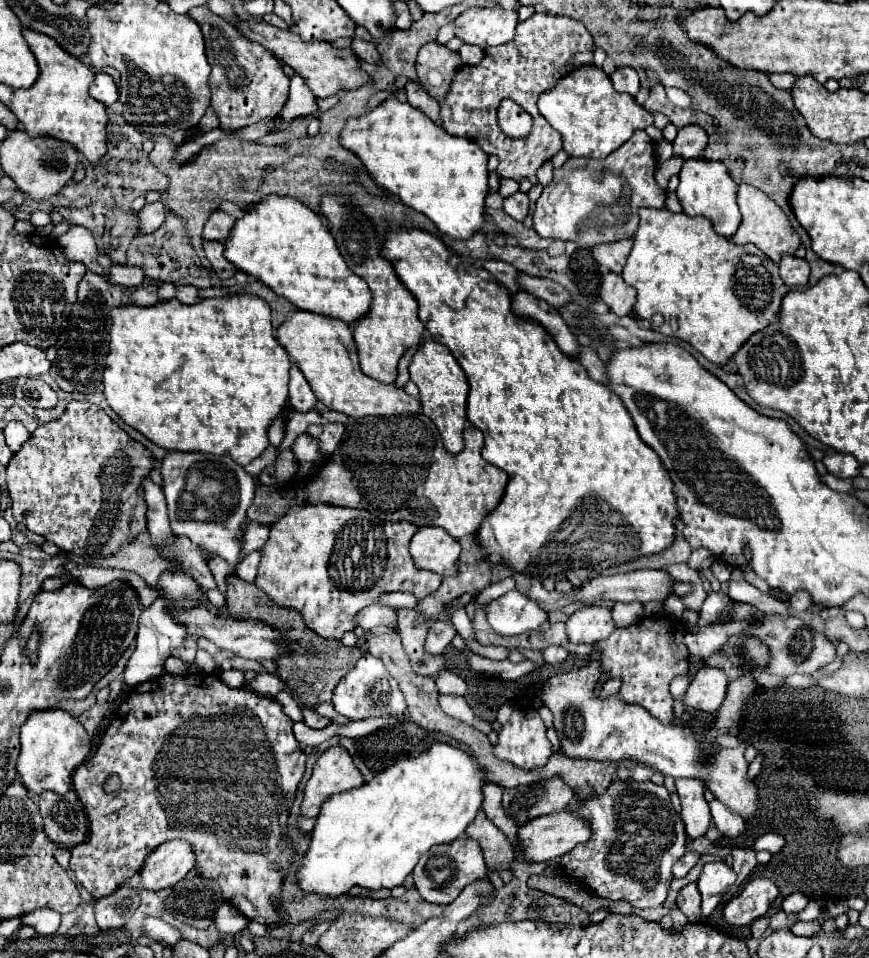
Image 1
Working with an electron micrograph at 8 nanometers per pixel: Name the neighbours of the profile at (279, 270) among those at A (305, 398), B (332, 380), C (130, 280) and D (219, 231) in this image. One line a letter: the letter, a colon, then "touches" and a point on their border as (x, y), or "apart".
A: apart
B: touches (326, 316)
C: apart
D: touches (230, 231)

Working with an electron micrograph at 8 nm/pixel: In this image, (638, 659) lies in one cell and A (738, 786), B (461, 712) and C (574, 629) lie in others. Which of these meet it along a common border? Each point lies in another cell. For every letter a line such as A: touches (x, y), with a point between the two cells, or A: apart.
A: touches (646, 710)
B: apart
C: touches (606, 637)

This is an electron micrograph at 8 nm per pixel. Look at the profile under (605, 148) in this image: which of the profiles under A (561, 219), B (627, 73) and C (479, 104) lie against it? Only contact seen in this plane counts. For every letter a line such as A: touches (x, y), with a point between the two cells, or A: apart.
A: touches (607, 154)
B: touches (617, 90)
C: touches (550, 89)

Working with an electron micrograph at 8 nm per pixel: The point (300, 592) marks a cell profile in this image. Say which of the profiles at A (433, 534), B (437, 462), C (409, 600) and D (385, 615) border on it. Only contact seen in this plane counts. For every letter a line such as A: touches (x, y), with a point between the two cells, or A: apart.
A: touches (414, 561)
B: touches (346, 507)
C: touches (398, 591)
D: touches (360, 611)

